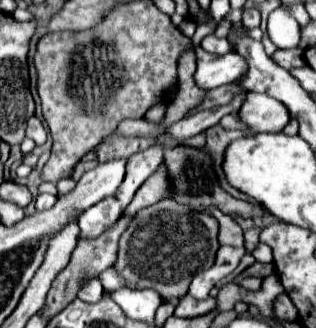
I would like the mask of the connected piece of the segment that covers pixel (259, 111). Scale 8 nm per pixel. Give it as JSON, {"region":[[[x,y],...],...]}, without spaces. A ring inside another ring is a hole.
{"region":[[[249,91],[239,111],[241,121],[251,131],[277,133],[289,123],[289,111],[273,97],[265,93]]]}

